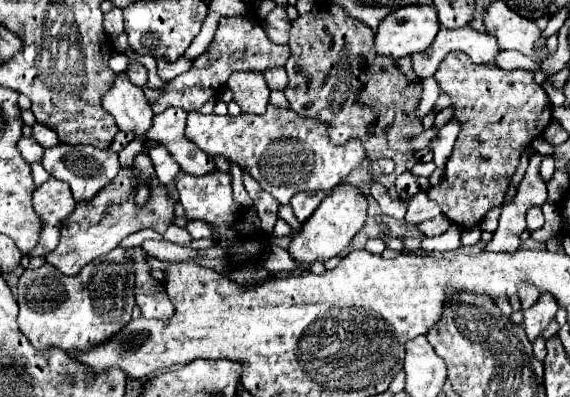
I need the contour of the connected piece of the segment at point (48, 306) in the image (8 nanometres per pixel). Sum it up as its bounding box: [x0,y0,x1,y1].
[18,247,134,351]

